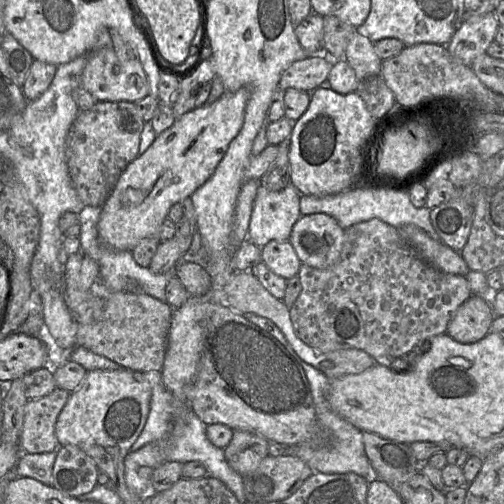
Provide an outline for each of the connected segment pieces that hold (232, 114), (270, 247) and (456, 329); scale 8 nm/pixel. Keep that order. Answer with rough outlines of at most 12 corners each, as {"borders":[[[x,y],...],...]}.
{"borders":[[[248,88],[161,134],[122,172],[97,224],[131,251],[214,173]],[[270,241],[262,262],[289,280],[302,263],[289,241]],[[471,295],[455,312],[446,334],[473,344],[489,332],[489,303]]]}

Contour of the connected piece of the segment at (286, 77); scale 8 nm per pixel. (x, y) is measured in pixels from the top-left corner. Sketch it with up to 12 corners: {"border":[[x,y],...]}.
{"border":[[312,55],[281,74],[279,92],[311,93],[327,80],[333,61]]}

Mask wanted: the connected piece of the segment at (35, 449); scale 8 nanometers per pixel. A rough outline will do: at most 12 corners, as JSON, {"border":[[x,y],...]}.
{"border":[[57,387],[27,402],[21,453],[58,446],[55,426],[70,393]]}

